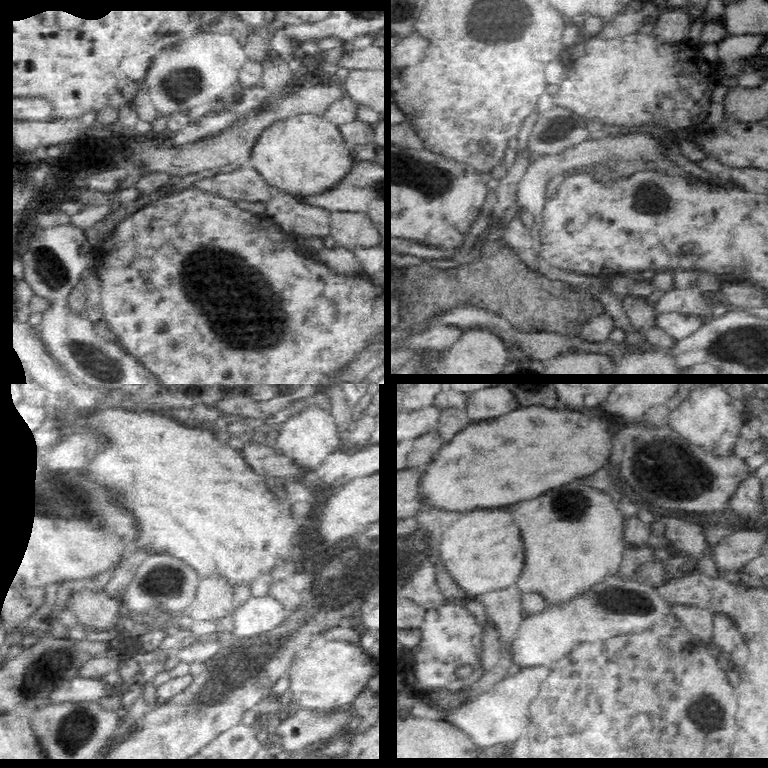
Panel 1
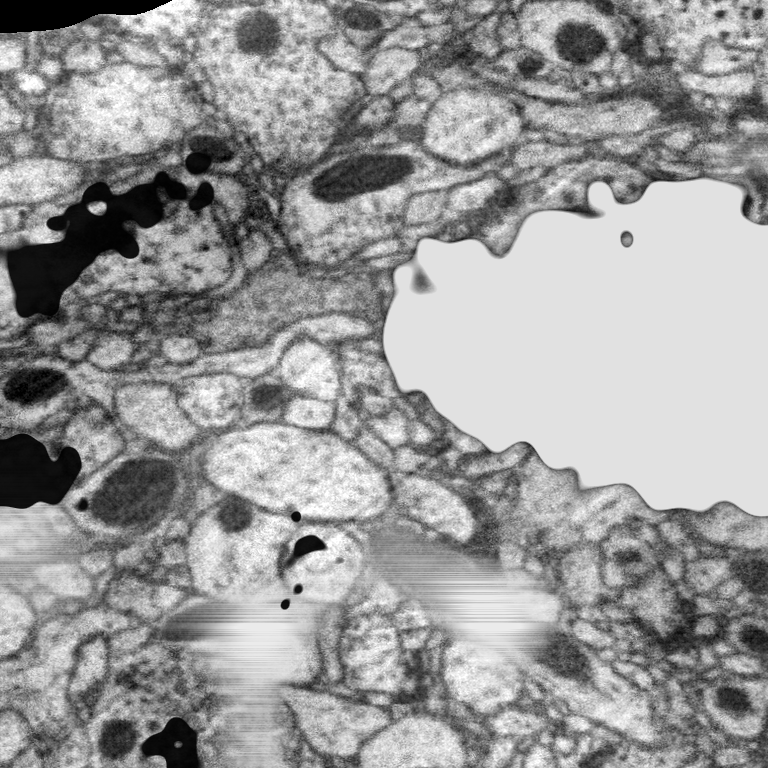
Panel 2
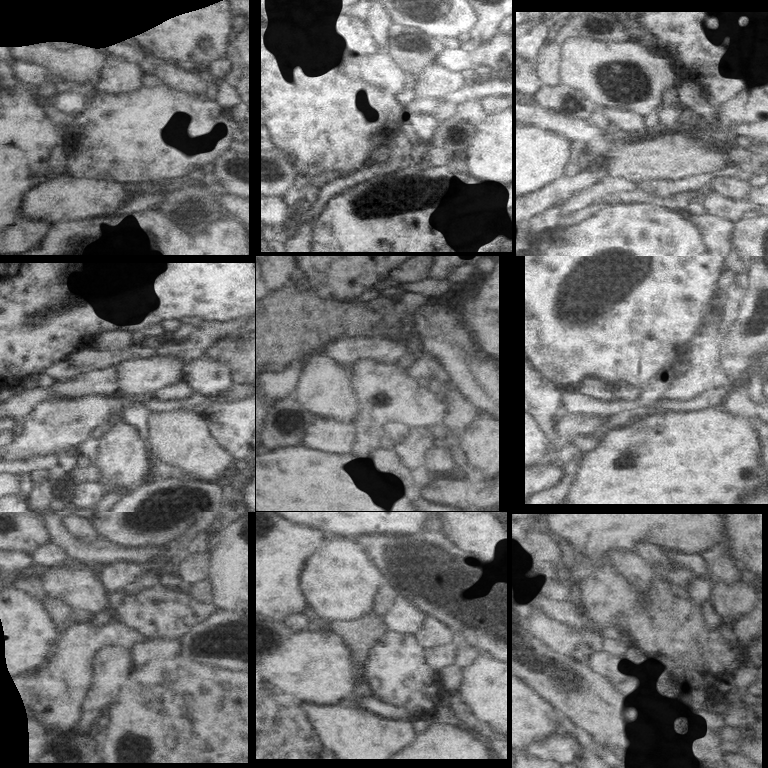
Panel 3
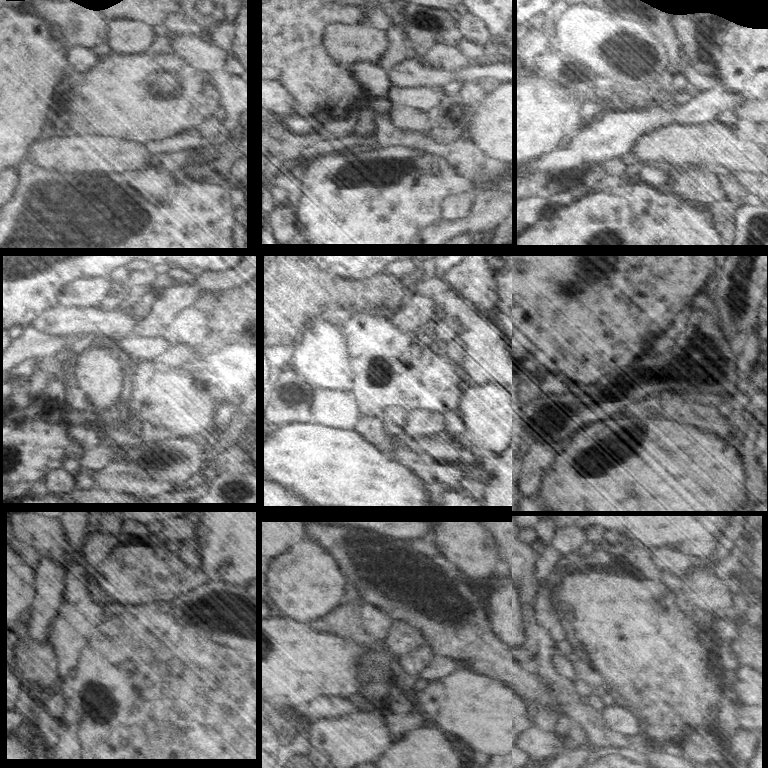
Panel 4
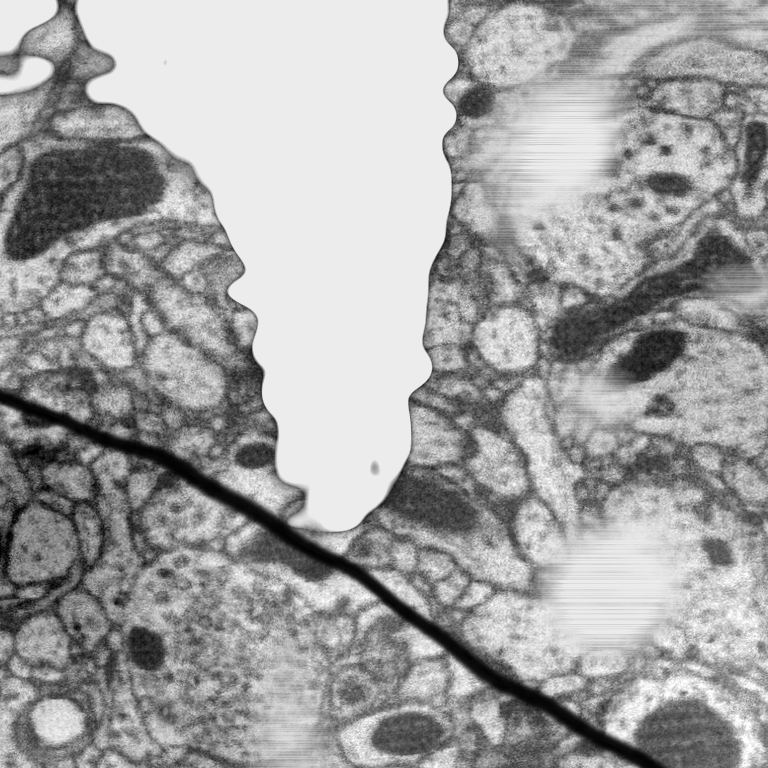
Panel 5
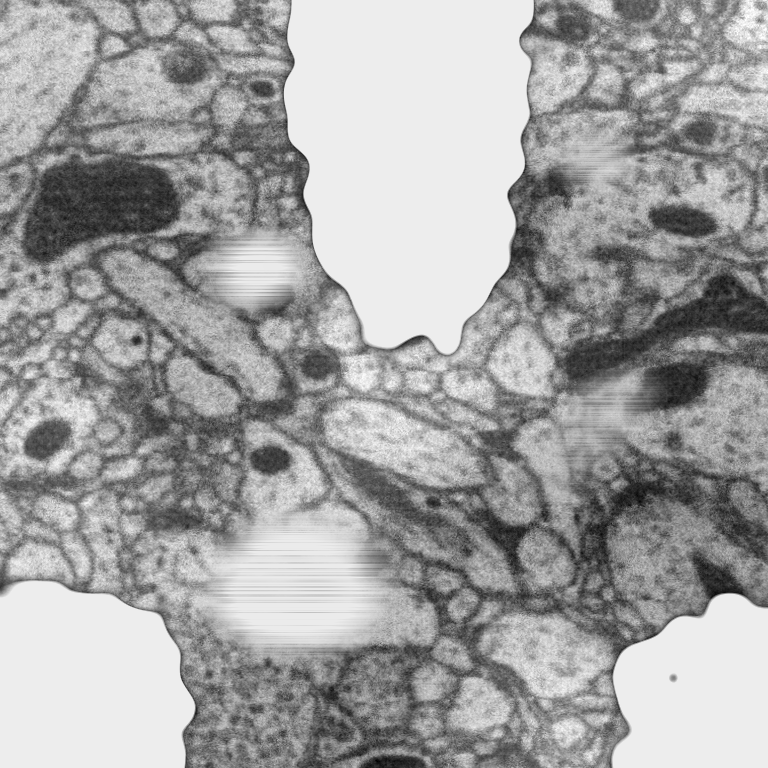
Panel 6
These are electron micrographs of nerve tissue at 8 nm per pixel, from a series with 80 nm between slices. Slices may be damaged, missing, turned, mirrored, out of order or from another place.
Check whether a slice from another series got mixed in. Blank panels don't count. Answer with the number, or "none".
none

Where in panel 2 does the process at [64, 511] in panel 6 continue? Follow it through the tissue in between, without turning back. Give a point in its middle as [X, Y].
[65, 579]

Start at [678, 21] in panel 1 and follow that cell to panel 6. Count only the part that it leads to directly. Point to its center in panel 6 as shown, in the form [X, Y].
[158, 17]

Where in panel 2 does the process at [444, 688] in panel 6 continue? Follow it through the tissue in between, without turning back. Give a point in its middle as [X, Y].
[335, 726]

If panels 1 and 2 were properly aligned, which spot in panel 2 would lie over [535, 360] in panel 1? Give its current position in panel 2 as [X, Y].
[251, 375]

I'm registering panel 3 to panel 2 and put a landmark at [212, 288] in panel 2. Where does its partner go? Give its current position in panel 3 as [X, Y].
[245, 316]

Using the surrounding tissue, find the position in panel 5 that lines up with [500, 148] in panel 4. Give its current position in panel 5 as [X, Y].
[495, 80]

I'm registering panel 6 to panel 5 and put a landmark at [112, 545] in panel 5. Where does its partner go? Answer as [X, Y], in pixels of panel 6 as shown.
[104, 580]

